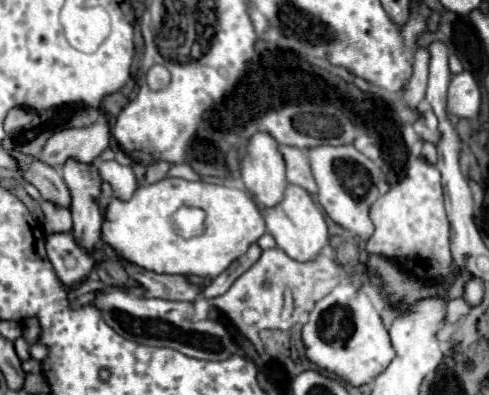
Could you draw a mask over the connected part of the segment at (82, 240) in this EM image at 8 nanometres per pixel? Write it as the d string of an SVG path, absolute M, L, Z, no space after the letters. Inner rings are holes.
M69 158L61 166L61 174L63 174L63 180L65 180L69 192L71 192L73 238L79 246L83 246L87 252L91 252L97 244L101 244L101 206L99 206L99 198L101 198L103 178L101 178L95 164L83 164L83 162L77 162L73 158Z

